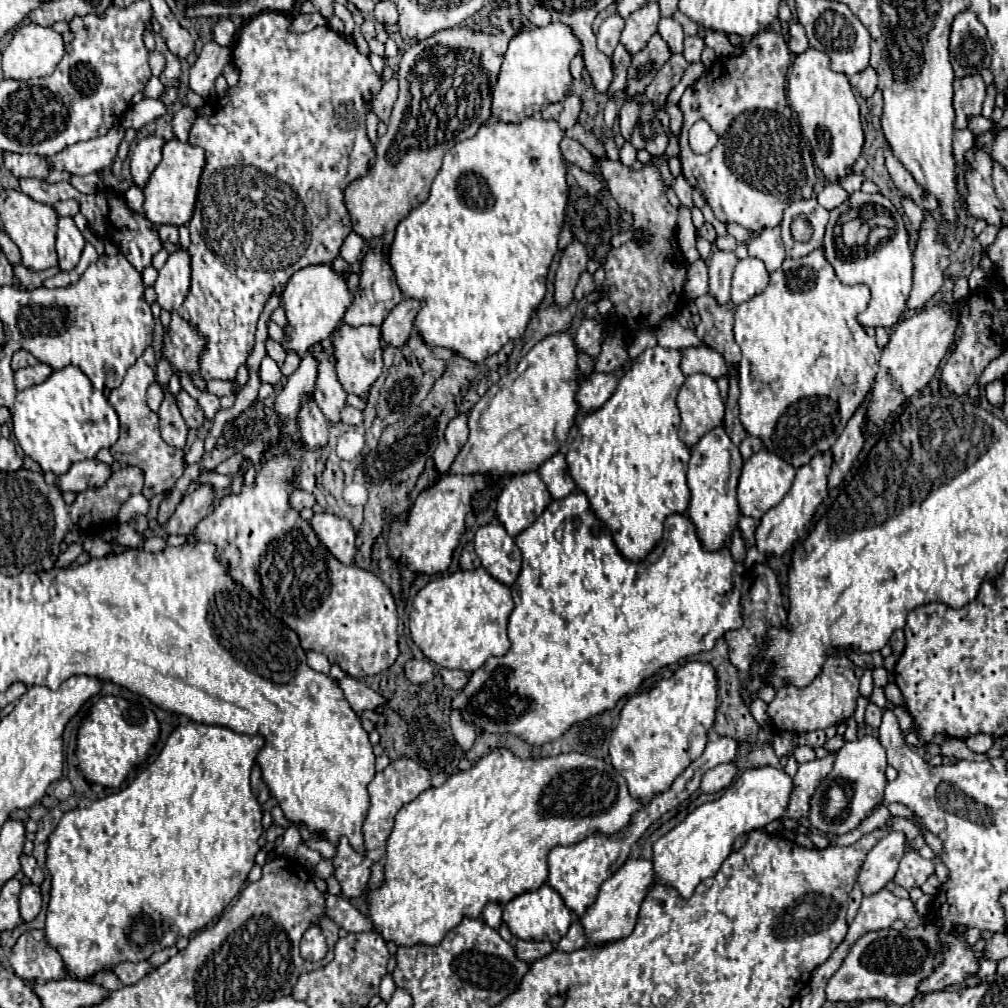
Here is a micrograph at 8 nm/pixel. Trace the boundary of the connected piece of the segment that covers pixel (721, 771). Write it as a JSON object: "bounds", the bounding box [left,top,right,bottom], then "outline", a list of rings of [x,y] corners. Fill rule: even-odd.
{"bounds":[701,762,737,794],"outline":[[[731,762],[729,764],[719,764],[719,766],[711,768],[711,770],[707,770],[703,774],[703,778],[701,778],[701,792],[715,794],[715,792],[727,788],[735,774],[737,774],[737,768]]]}

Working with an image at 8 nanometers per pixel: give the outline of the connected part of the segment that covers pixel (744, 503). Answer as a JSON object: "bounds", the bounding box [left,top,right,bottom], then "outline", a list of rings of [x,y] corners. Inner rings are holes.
{"bounds":[737,448,795,518],"outline":[[[765,448],[755,452],[743,464],[743,472],[741,472],[739,486],[737,486],[737,500],[739,500],[741,514],[751,516],[751,518],[761,518],[767,510],[771,510],[773,506],[777,506],[783,500],[783,496],[787,494],[787,490],[793,484],[793,478],[795,478],[795,468],[789,462],[785,462],[783,458],[779,458],[777,454]]]}

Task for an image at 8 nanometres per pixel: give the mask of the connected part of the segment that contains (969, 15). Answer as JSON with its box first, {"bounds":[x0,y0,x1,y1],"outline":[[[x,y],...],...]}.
{"bounds":[949,8,993,78],"outline":[[[971,8],[959,12],[953,20],[949,52],[951,66],[957,78],[981,74],[981,70],[991,66],[993,48],[987,38],[987,30]]]}

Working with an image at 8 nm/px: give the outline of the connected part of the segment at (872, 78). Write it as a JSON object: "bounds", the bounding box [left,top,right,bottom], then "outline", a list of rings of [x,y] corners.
{"bounds":[849,66,877,98],"outline":[[[867,66],[865,70],[853,74],[853,76],[849,78],[849,82],[851,82],[853,88],[859,90],[859,94],[861,94],[863,98],[873,96],[873,92],[877,90],[877,74],[875,74],[875,70],[873,70],[871,66]]]}

